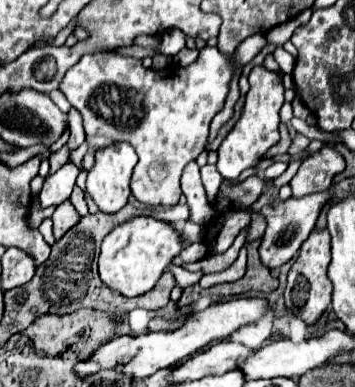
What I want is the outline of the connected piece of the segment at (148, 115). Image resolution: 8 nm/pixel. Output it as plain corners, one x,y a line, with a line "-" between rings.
263,34
249,36
247,40
243,40
243,44
239,44
239,52
235,52
235,56
223,56
223,52
219,52
217,46
215,48
205,46
199,50
199,56
193,64
181,66
181,68
169,66
165,72
143,68
139,58
127,58
127,56
111,54
111,52
85,54
73,68
69,68
59,90
67,96
71,106
81,112
91,150
97,150
111,142
121,142
121,140
133,144
139,156
139,162
131,177
132,195
143,204
175,206
181,196
181,186
179,186
181,172
187,162
195,160
205,150
209,124
213,116
225,104
225,98
229,94
229,82
231,82
231,76
235,74
235,68
241,68
247,62
251,62
265,44
267,42

